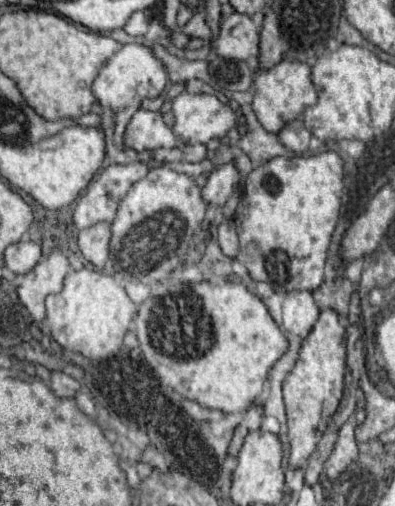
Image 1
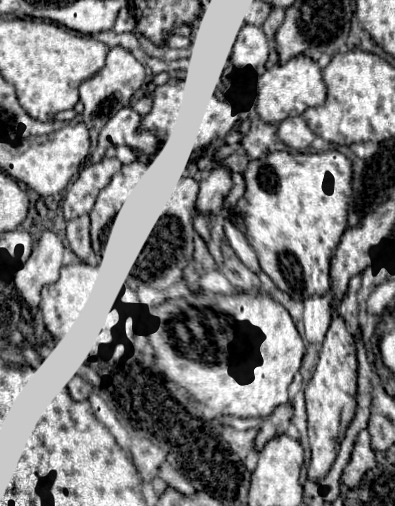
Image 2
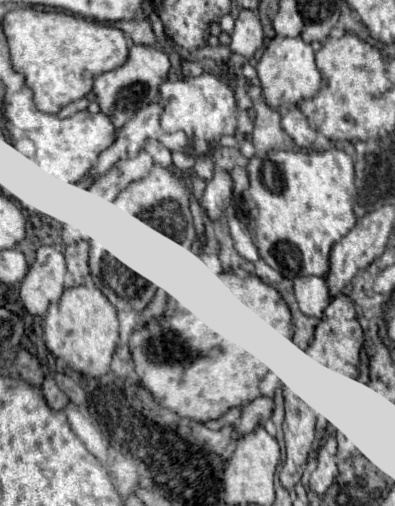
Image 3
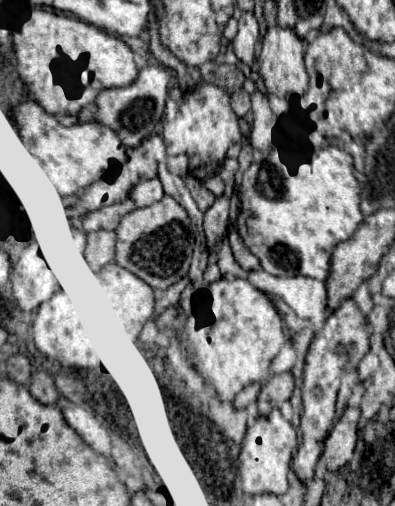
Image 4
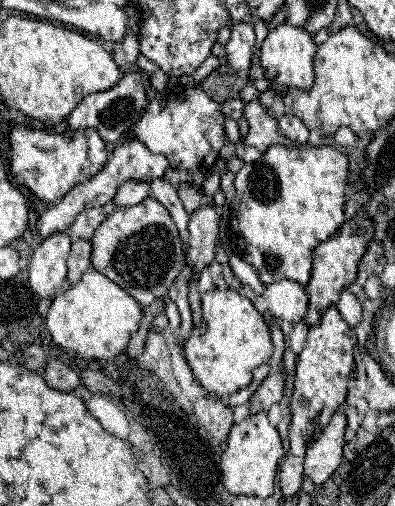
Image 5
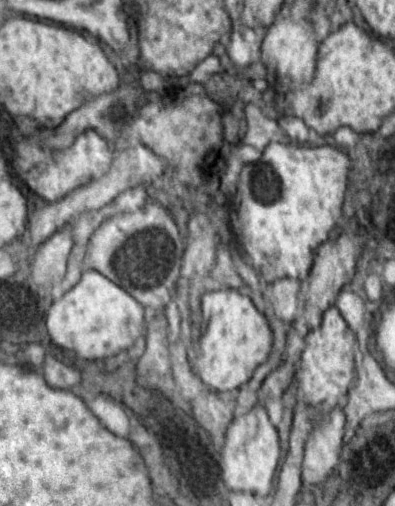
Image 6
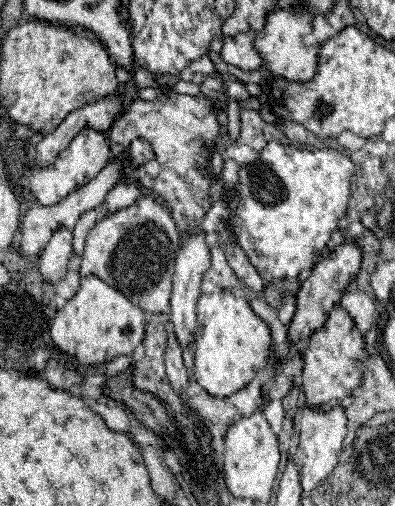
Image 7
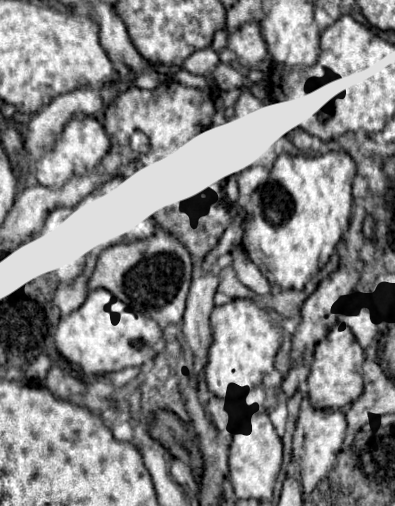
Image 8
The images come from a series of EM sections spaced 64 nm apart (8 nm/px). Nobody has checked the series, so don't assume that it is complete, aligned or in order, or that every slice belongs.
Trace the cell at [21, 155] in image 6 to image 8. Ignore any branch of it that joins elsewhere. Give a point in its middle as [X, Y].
[84, 144]

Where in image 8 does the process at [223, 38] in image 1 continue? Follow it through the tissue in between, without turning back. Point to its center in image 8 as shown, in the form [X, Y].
[249, 44]

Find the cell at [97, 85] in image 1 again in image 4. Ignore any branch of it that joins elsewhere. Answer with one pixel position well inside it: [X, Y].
[132, 114]

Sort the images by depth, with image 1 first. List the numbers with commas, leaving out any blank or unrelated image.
1, 2, 3, 4, 5, 6, 7, 8

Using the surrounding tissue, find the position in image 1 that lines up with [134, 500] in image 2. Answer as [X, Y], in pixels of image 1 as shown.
[123, 491]

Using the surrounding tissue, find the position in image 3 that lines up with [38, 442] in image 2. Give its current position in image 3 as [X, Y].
[10, 458]

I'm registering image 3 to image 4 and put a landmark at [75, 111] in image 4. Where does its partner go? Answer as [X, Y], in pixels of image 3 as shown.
[67, 104]

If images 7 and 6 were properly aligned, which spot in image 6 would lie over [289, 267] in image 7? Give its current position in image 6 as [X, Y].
[289, 266]

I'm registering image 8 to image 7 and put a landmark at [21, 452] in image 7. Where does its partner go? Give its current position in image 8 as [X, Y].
[29, 470]

